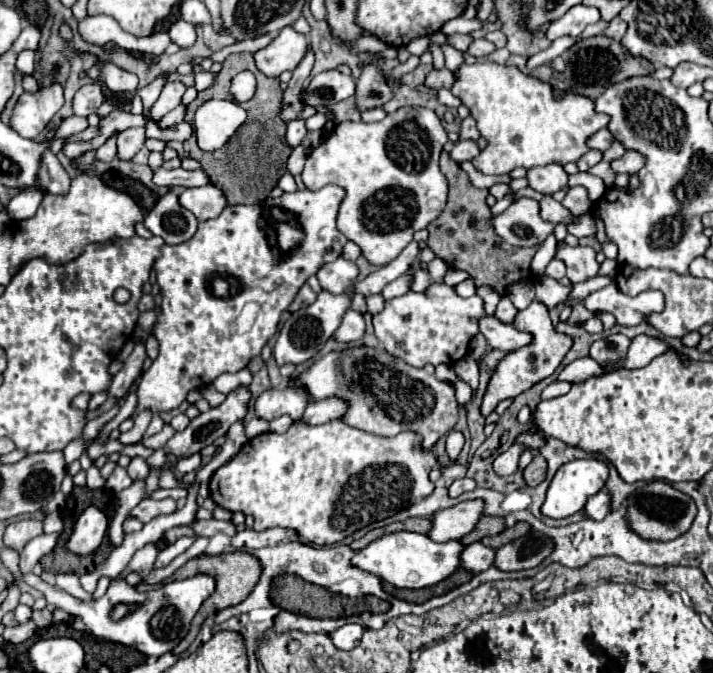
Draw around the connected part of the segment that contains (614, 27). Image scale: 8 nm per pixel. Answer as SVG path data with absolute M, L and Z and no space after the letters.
M614 18L610 24L608 24L608 28L604 30L604 34L608 36L608 38L614 38L614 40L620 40L622 36L624 36L624 32L626 32L626 22L622 20L622 18Z

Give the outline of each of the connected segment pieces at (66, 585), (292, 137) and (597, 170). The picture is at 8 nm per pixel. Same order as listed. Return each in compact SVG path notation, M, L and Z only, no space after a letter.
M58 574L56 576L56 586L62 588L64 592L68 592L70 596L80 598L80 600L90 600L90 596L92 596L80 586L80 580L78 580L76 574Z
M296 120L296 122L290 122L288 124L288 132L286 132L286 142L296 148L306 136L306 126L304 126L304 120Z
M606 160L598 162L598 164L596 164L596 166L592 166L588 172L590 172L590 174L600 176L600 178L604 180L604 184L606 184L606 186L612 186L612 182L614 182L614 178L616 178L616 174L610 170L610 164L608 164Z

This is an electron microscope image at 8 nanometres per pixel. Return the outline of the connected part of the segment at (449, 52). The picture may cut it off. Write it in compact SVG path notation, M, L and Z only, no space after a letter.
M444 42L440 48L442 48L444 56L446 56L446 68L448 68L448 70L452 70L452 72L454 72L460 64L464 64L462 52L460 52L460 50L456 50L456 48L452 48L452 46L450 46L450 42Z

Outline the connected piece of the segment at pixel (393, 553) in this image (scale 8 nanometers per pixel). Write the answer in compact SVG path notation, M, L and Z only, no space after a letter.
M390 532L358 550L352 558L352 566L378 576L380 580L396 588L426 588L442 582L460 566L462 544L452 540L444 544L432 542L426 534L416 532Z

